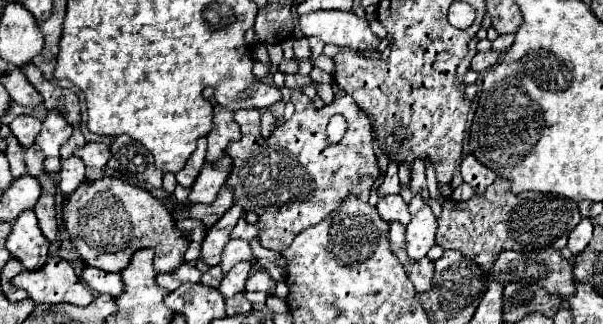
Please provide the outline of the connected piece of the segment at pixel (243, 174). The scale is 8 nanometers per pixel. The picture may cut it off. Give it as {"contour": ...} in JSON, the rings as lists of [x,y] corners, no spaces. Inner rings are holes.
{"contour":[[[297,92],[293,102],[293,118],[281,124],[271,138],[259,134],[259,110],[235,112],[241,140],[233,142],[227,150],[227,156],[233,156],[227,188],[233,188],[235,204],[245,208],[245,212],[251,210],[259,216],[259,242],[263,248],[275,252],[283,252],[299,232],[335,212],[345,196],[357,196],[361,202],[367,202],[371,186],[379,178],[369,116],[365,116],[349,94],[321,110],[317,110],[313,100],[301,92]],[[335,114],[347,118],[347,132],[337,144],[331,144],[327,140],[327,124]]]}

